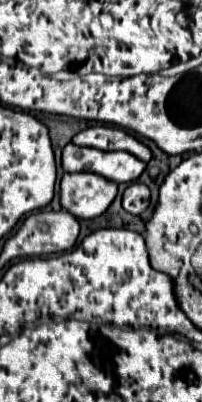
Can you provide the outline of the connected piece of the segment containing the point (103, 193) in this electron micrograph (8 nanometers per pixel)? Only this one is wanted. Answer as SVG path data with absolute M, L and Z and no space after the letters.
M64 174L60 180L60 206L76 218L90 220L106 212L116 192L116 184L100 174Z

